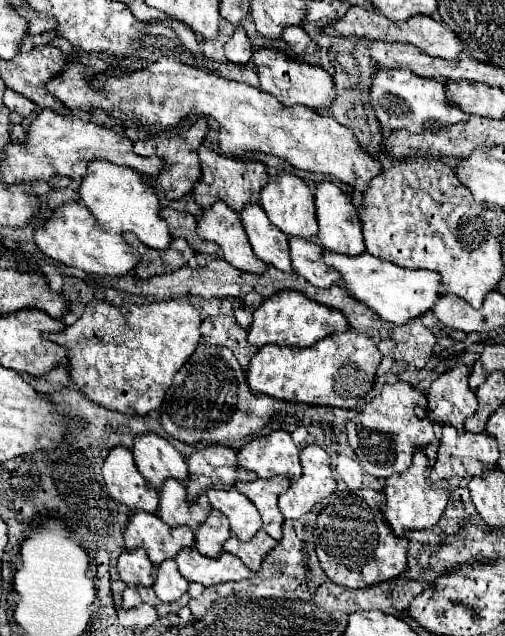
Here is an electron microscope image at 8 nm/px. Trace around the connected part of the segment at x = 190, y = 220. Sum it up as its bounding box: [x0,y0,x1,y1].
[160,208,204,252]

